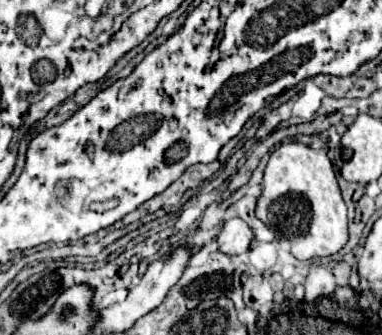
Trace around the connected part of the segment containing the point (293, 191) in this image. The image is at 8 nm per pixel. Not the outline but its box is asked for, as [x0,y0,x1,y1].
[255,143,349,261]

